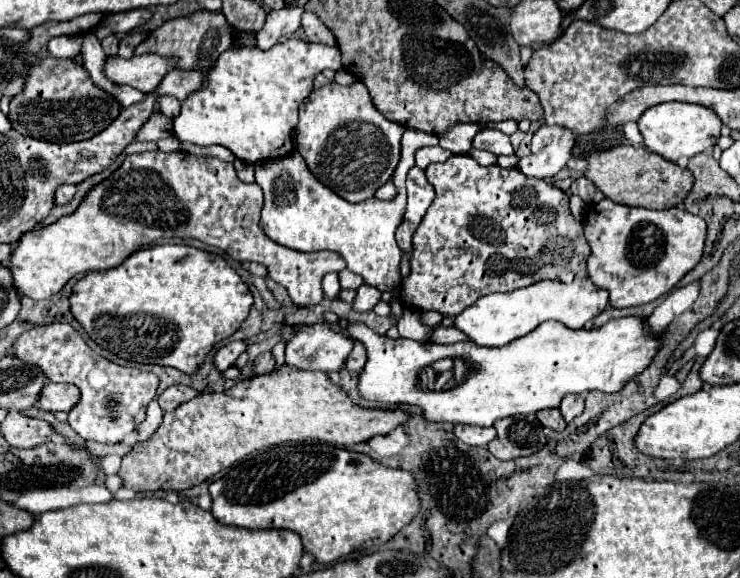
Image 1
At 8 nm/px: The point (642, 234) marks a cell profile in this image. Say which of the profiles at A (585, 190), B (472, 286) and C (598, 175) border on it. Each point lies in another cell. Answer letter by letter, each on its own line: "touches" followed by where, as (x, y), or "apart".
A: touches (596, 202)
B: touches (588, 245)
C: touches (639, 206)

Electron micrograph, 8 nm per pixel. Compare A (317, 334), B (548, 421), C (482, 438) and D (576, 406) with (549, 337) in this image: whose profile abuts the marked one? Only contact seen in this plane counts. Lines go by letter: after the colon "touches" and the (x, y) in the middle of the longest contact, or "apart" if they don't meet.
A: touches (347, 335)
B: touches (546, 409)
C: touches (473, 425)
D: touches (568, 394)

